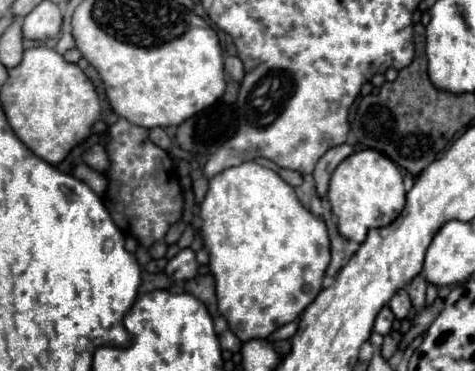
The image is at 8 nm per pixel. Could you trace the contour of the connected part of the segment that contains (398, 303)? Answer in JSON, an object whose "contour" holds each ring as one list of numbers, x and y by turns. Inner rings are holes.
{"contour":[[400,289,400,291,394,293,394,297,390,299,390,309,398,319,404,319,408,315,412,305,410,305,410,297,408,297,406,289]]}

